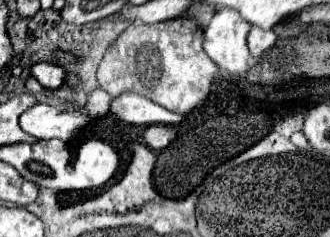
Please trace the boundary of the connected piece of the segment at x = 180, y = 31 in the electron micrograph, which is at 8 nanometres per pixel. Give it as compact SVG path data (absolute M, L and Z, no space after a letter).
M176 17L172 21L168 19L168 21L156 23L156 25L132 23L106 49L106 53L100 61L100 67L98 67L98 83L104 91L110 93L110 97L120 95L122 91L136 91L174 113L186 115L208 97L214 75L218 73L216 63L212 63L212 59L208 59L208 55L204 53L202 41L204 41L204 31L192 17Z

